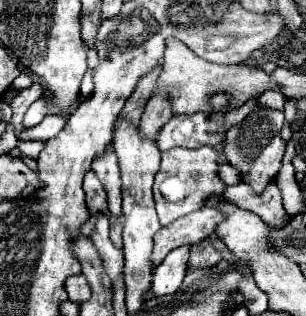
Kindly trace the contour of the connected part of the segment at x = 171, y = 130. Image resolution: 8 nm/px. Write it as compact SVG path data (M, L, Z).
M228 94L210 96L212 112L194 112L194 114L176 114L172 116L158 132L160 152L172 148L200 148L206 144L218 146L224 142L226 134L226 112L230 110Z

